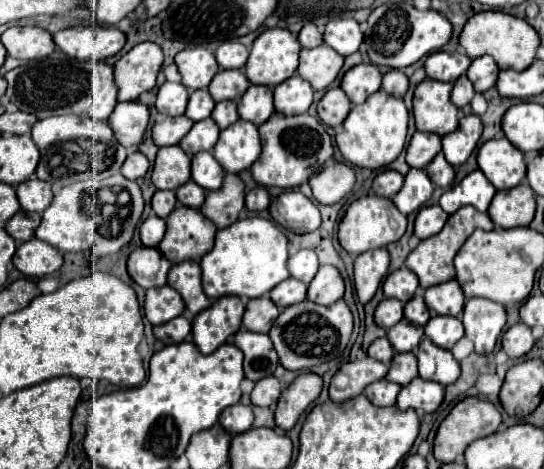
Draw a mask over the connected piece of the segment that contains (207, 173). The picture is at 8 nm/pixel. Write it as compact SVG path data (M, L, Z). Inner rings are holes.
M200 152L192 158L192 180L204 190L218 190L224 182L224 168L216 162L212 152Z

